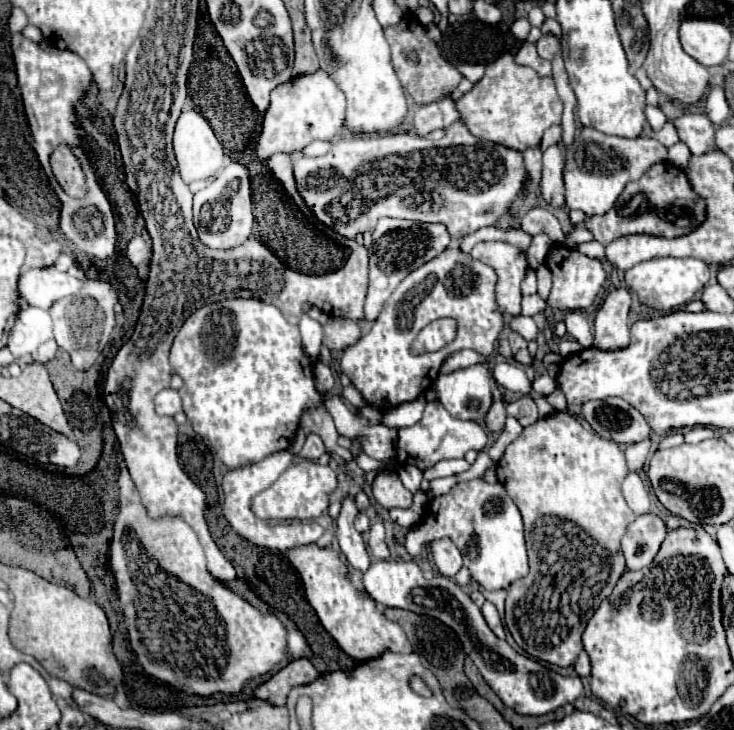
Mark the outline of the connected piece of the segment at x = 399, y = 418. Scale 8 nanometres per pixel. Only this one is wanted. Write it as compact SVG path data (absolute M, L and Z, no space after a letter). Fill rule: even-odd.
M422 396L410 404L400 404L398 408L392 408L390 412L384 414L382 424L388 428L396 428L396 430L414 426L422 418L424 406L426 406L426 400L422 400Z

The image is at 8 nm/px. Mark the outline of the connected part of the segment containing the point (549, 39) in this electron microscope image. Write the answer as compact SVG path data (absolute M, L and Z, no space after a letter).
M544 34L538 42L536 42L536 46L538 46L538 54L544 58L544 60L552 60L552 56L558 52L558 48L560 48L560 42L554 38L554 36L550 36L550 34Z

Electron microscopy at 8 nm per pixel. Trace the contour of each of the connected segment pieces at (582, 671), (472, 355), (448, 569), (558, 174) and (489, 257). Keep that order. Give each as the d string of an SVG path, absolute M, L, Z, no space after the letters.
M582 652L580 656L578 656L578 660L576 660L576 664L574 664L574 670L576 670L576 674L578 676L590 676L590 660L588 660L588 654L586 652Z
M456 352L442 364L440 372L452 372L454 368L466 368L466 366L478 364L478 362L488 364L488 360L482 360L482 356L478 356L478 352Z
M438 540L438 544L432 544L432 552L440 574L454 578L456 572L462 568L462 554L458 552L458 548L454 548L450 540Z
M550 146L544 152L542 162L542 182L540 192L542 200L552 208L564 208L564 182L562 182L562 152L558 146Z
M478 242L472 248L470 254L472 254L474 260L480 260L480 262L488 264L496 272L496 276L498 276L498 282L496 282L496 304L498 304L498 310L504 316L520 316L520 300L522 300L520 284L522 284L522 280L526 276L526 270L528 270L528 260L526 260L524 250L518 248L518 246L512 246L508 242Z

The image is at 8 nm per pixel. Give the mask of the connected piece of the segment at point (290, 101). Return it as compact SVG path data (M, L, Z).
M316 70L312 74L296 76L272 90L272 102L264 114L262 134L258 138L256 156L266 160L276 152L298 152L314 140L332 140L344 124L346 98L338 82L326 72Z

